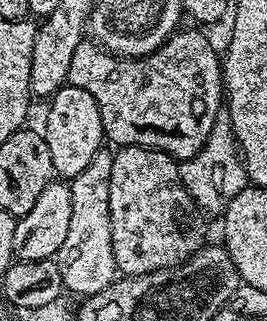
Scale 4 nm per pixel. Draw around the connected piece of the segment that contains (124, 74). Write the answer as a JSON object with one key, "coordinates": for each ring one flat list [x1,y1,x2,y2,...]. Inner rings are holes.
{"coordinates":[[186,27,172,33,161,48,147,57,116,57,102,45,85,39,77,51,73,51,67,84,82,87,84,91,89,91,89,95,93,95,97,111,101,111,103,132,112,146,136,145,156,149,178,162,187,161,194,153,201,151,205,139,209,139,209,131,213,131,213,123,220,120,221,106,225,101,220,54,215,54,205,34]]}

